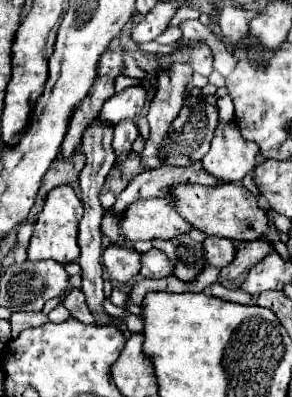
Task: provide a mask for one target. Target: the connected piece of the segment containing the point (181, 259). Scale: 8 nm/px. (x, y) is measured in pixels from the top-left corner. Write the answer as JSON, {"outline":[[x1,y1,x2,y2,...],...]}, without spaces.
{"outline":[[178,235,170,241,154,239,152,245,164,251,174,261,174,275,182,281,192,281,204,269,202,243,196,241,192,235]]}

